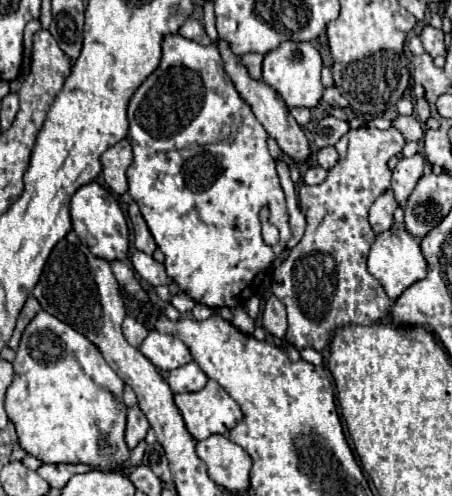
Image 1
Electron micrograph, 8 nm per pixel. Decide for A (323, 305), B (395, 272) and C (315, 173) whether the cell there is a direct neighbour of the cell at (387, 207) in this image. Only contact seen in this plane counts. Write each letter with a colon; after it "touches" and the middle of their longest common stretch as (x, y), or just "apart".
A: touches (369, 210)
B: touches (385, 231)
C: apart

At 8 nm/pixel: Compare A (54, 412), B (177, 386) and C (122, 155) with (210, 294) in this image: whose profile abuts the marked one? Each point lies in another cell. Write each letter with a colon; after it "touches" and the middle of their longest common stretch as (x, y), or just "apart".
A: apart
B: apart
C: touches (128, 165)

